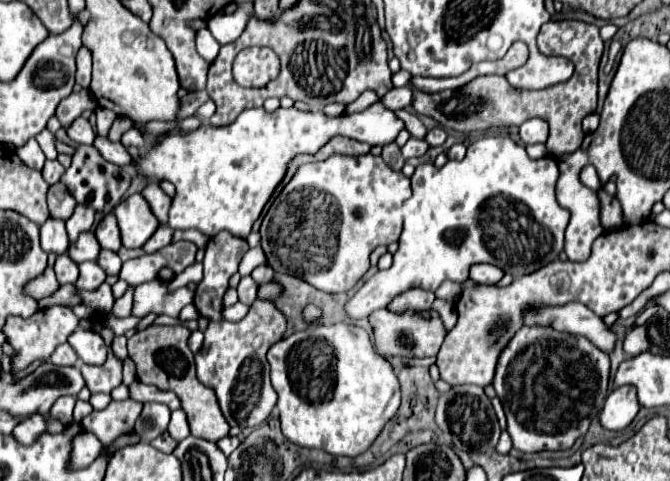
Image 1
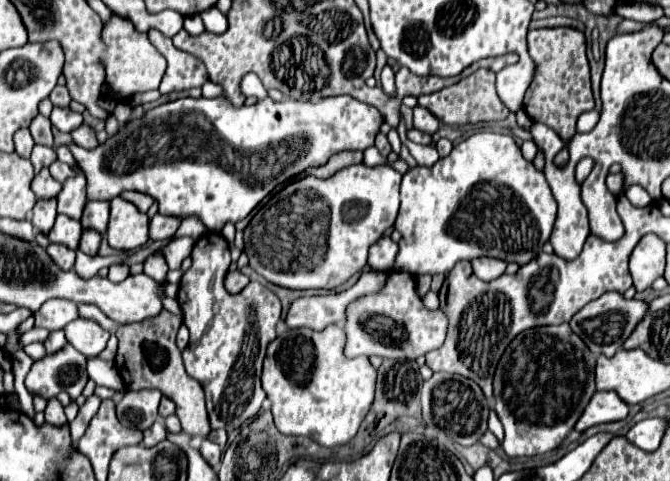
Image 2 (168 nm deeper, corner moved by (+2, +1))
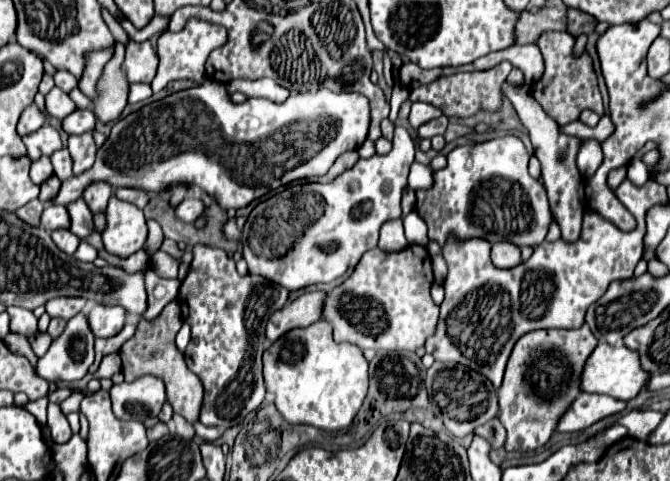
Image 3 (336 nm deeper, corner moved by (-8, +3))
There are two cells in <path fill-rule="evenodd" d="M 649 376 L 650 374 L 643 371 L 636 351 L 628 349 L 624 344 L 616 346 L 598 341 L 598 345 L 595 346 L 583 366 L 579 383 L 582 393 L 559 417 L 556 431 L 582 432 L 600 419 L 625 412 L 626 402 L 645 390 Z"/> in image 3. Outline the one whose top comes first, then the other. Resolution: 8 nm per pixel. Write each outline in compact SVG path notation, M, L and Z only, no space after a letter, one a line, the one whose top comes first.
M598 341L598 345L595 346L583 366L579 388L585 393L600 393L628 402L645 390L649 376L650 374L643 371L636 351L628 349L624 344L616 346Z
M582 392L571 402L557 422L557 432L582 432L600 419L623 413L626 402L600 393Z

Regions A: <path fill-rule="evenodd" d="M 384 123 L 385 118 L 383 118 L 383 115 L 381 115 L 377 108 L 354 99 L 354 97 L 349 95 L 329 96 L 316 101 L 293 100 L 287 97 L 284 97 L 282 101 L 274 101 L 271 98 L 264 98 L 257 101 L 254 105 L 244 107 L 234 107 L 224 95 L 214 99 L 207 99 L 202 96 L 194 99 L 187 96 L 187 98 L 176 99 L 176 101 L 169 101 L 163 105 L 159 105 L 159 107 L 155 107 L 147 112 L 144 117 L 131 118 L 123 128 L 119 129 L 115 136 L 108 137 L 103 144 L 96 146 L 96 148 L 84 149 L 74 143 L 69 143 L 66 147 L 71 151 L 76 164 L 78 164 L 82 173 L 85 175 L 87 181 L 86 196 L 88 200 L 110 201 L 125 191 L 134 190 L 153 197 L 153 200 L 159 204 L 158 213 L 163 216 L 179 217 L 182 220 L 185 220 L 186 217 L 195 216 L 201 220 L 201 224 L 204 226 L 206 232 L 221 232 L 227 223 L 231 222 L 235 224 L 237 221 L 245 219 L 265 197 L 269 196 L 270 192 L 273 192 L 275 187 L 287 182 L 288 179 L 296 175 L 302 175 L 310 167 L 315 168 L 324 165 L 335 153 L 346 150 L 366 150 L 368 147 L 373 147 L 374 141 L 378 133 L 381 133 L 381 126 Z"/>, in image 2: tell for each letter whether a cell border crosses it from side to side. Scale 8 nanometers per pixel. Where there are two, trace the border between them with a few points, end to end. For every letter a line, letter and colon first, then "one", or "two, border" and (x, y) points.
A: one

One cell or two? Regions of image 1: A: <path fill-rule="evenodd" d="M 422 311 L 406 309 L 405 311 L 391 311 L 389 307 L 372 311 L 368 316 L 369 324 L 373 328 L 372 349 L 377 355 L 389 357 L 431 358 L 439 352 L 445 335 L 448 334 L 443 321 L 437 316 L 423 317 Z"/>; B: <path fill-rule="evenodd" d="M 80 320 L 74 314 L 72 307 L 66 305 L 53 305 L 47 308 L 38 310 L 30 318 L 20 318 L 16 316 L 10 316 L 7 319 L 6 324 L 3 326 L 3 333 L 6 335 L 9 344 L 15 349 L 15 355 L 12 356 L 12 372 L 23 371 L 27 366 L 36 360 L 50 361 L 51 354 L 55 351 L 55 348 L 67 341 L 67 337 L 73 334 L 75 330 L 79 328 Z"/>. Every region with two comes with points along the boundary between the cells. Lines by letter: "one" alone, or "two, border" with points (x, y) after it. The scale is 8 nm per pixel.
A: one
B: one

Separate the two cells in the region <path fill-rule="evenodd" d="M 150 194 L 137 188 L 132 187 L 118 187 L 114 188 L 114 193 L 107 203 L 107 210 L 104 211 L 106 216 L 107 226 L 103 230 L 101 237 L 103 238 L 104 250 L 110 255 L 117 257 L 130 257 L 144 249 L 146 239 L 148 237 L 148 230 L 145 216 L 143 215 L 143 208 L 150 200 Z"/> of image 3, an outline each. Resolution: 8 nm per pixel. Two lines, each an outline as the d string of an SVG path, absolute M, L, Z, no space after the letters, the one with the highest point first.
M118 187L114 188L113 196L117 197L117 199L120 199L120 201L132 203L132 205L136 205L138 209L143 210L143 208L149 202L151 195L137 188Z
M111 196L104 214L107 226L100 234L107 253L126 258L133 255L135 251L144 249L148 230L141 209L132 203Z

